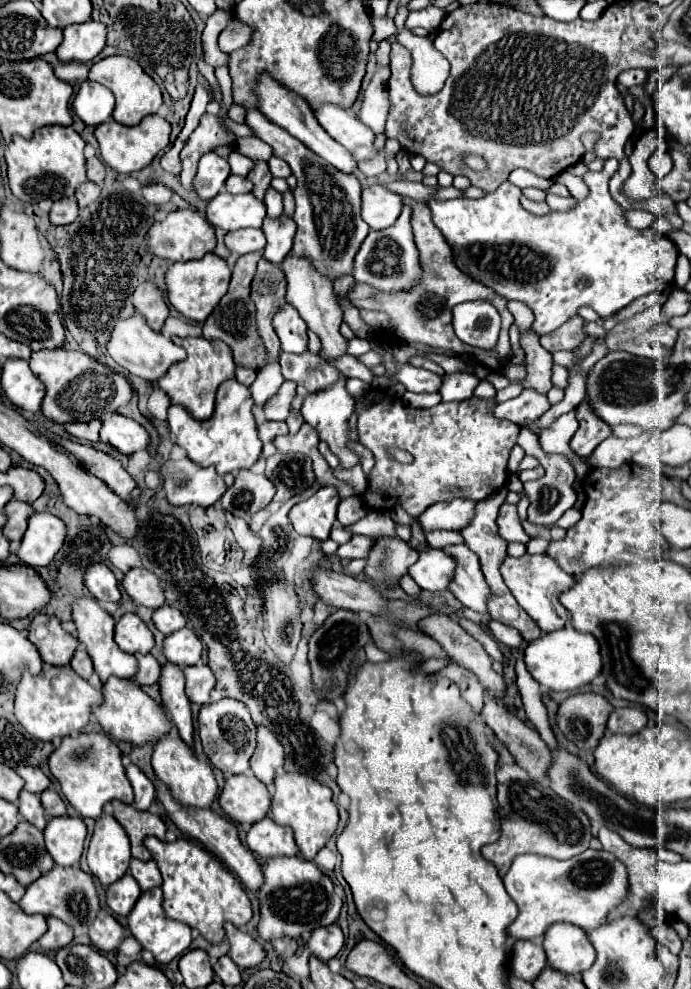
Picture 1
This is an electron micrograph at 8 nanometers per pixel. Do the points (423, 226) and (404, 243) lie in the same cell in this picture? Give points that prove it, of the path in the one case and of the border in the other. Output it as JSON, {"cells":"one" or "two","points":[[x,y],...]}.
{"cells":"two","points":[[421,279],[423,272],[419,263],[419,250],[414,240],[411,225],[413,210],[410,205],[404,204]]}

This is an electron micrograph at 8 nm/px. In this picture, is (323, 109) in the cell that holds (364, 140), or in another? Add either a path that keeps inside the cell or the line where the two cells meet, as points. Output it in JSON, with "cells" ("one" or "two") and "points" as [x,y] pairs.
{"cells":"one","points":[[344,122]]}

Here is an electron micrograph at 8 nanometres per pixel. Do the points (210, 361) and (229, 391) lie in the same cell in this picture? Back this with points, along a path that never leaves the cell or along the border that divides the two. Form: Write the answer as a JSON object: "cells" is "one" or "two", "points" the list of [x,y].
{"cells":"two","points":[[171,405],[183,406],[193,419],[199,421],[207,420],[214,413],[216,392],[220,384],[230,378],[235,378]]}

